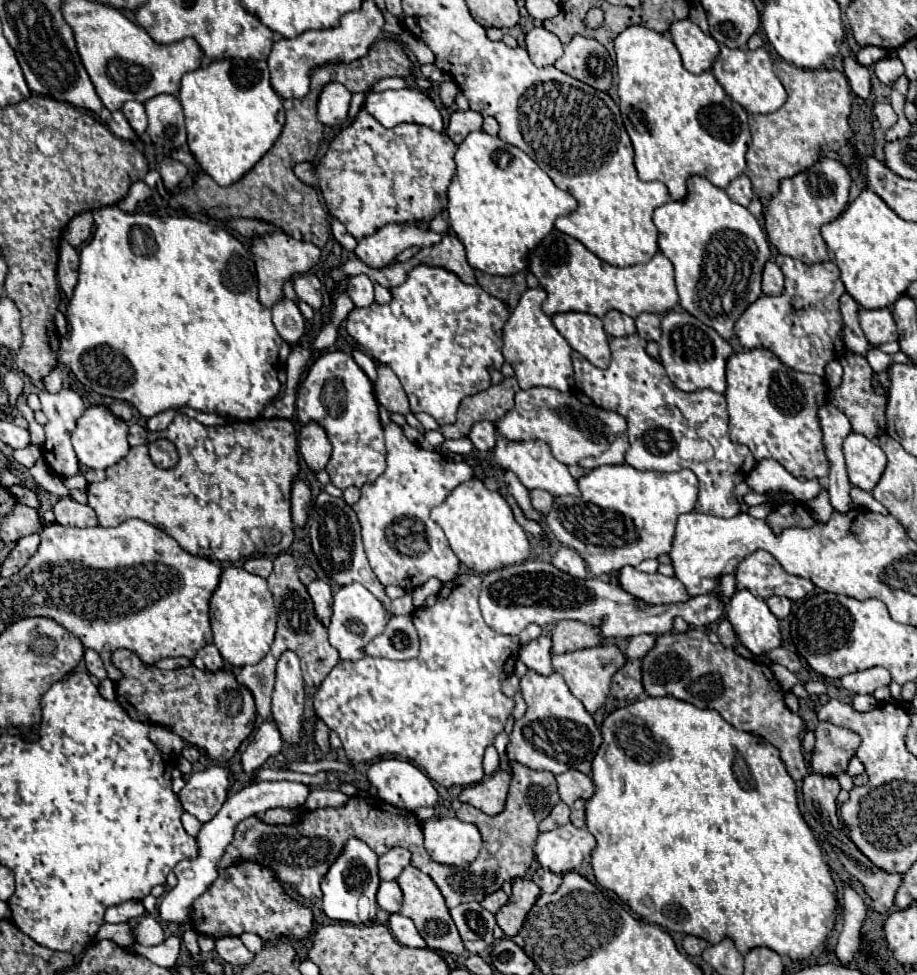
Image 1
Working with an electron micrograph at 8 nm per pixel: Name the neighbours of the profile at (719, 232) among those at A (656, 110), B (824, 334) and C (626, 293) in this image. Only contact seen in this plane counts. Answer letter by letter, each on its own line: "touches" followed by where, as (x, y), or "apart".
A: touches (700, 175)
B: touches (741, 313)
C: touches (673, 275)

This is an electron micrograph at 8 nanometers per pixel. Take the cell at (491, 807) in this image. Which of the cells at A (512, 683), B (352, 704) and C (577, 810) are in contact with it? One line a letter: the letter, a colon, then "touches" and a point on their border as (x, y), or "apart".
A: apart
B: touches (473, 783)
C: apart

